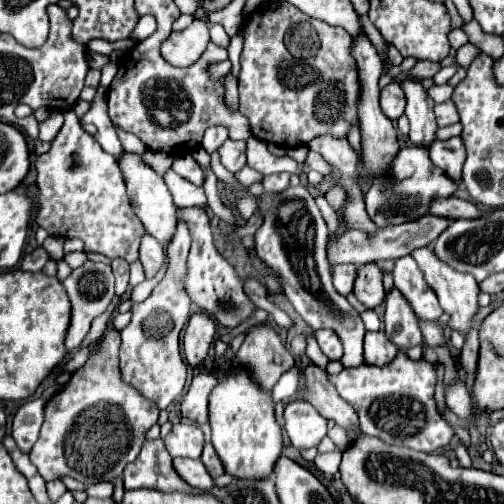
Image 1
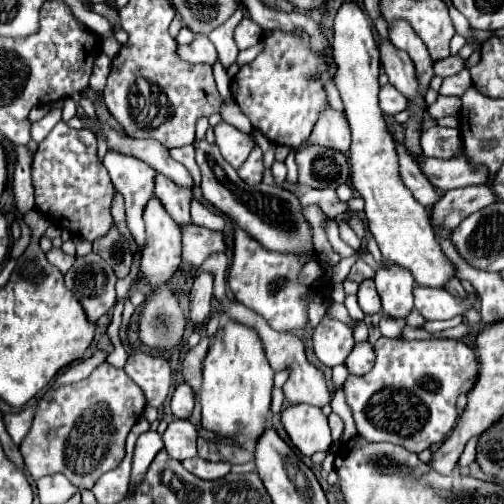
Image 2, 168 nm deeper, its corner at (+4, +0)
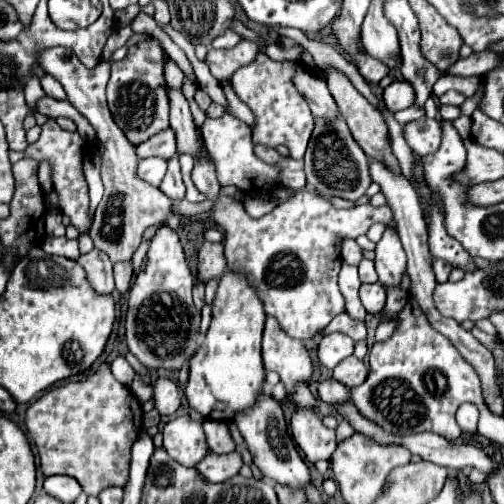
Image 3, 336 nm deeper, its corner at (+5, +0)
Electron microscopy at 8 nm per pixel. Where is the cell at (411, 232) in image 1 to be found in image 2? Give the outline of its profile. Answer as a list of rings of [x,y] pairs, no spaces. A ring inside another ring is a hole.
[[[475,185],[475,187],[463,187],[463,189],[451,189],[443,195],[443,199],[429,211],[431,227],[435,229],[455,229],[459,221],[463,221],[467,215],[491,205],[495,201],[495,195],[487,185]]]

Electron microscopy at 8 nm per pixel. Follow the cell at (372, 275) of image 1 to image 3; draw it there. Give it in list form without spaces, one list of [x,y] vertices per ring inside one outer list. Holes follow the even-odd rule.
[[[372,283],[372,285],[362,285],[360,287],[360,299],[362,305],[366,307],[368,313],[376,315],[384,309],[386,303],[386,289],[382,283]]]

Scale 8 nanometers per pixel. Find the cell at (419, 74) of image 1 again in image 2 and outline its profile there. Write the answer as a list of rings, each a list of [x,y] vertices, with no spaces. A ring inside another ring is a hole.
[[[451,55],[451,57],[447,57],[447,59],[435,61],[435,63],[433,63],[433,71],[435,71],[435,75],[439,75],[439,77],[449,77],[449,75],[459,73],[459,71],[463,69],[463,65],[465,65],[465,61],[463,61],[461,57]]]

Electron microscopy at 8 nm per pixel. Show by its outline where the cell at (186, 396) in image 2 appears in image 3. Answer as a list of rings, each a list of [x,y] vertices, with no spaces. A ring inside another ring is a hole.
[[[158,377],[152,385],[154,393],[152,393],[152,401],[154,401],[154,409],[160,415],[174,415],[176,409],[180,407],[180,391],[178,385],[168,379],[168,377]]]

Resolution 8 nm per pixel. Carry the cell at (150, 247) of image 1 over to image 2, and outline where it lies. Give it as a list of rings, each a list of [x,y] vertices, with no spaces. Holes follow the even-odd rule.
[[[109,149],[105,153],[103,165],[107,167],[111,181],[115,189],[125,199],[125,211],[127,211],[127,227],[139,247],[145,245],[145,227],[143,227],[143,207],[147,199],[153,195],[153,175],[155,171],[129,155],[123,155],[115,149]]]

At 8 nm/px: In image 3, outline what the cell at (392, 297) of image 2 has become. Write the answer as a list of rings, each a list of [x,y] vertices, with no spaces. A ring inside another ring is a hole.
[[[388,227],[382,239],[376,243],[376,273],[382,285],[400,285],[402,273],[406,271],[406,253],[398,239],[398,233]]]

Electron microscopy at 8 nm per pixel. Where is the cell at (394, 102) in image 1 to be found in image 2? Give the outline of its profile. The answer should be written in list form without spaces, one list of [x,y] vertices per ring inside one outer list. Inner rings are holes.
[[[389,83],[381,87],[379,105],[381,105],[381,111],[385,115],[395,115],[395,113],[407,109],[407,101],[403,101],[403,97],[399,95],[399,91],[395,91],[395,87],[391,87]]]

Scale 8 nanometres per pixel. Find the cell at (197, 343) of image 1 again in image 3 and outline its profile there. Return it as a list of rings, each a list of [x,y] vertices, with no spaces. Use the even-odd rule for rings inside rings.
[[[204,243],[198,251],[198,275],[204,283],[212,277],[220,277],[226,271],[226,257],[222,243]]]

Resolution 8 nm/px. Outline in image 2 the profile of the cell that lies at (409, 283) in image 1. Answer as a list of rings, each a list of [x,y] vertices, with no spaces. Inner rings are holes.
[[[415,287],[415,309],[427,321],[451,319],[455,315],[463,315],[475,303],[475,295],[469,295],[467,301],[457,301],[445,289],[431,289],[431,287]]]

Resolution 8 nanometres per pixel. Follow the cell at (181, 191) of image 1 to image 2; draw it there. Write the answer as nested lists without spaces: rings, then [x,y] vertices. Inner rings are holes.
[[[191,199],[191,219],[199,227],[207,227],[207,229],[215,229],[215,231],[223,231],[223,227],[225,227],[225,217],[217,211],[205,207],[197,199]]]

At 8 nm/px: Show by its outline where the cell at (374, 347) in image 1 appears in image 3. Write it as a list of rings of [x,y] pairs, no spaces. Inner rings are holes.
[[[350,355],[350,359],[344,359],[334,371],[332,371],[332,379],[340,381],[342,385],[346,385],[348,389],[360,385],[362,381],[366,381],[368,369],[364,365],[364,361],[356,359],[354,355]]]

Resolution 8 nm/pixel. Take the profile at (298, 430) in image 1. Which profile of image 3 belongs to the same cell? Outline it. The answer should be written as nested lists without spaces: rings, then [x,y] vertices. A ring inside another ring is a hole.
[[[298,407],[292,415],[292,437],[310,463],[330,459],[336,451],[336,431],[324,427],[318,413]]]

